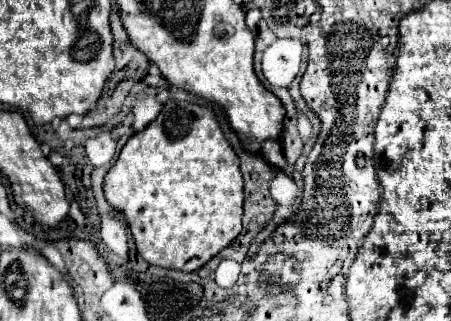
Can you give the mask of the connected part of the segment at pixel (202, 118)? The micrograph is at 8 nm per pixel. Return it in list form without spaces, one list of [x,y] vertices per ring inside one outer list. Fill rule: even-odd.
[[[168,100],[160,116],[126,142],[116,164],[104,178],[104,196],[106,202],[124,216],[136,250],[148,264],[196,272],[242,232],[244,184],[238,164],[238,156],[224,138],[210,108]]]

